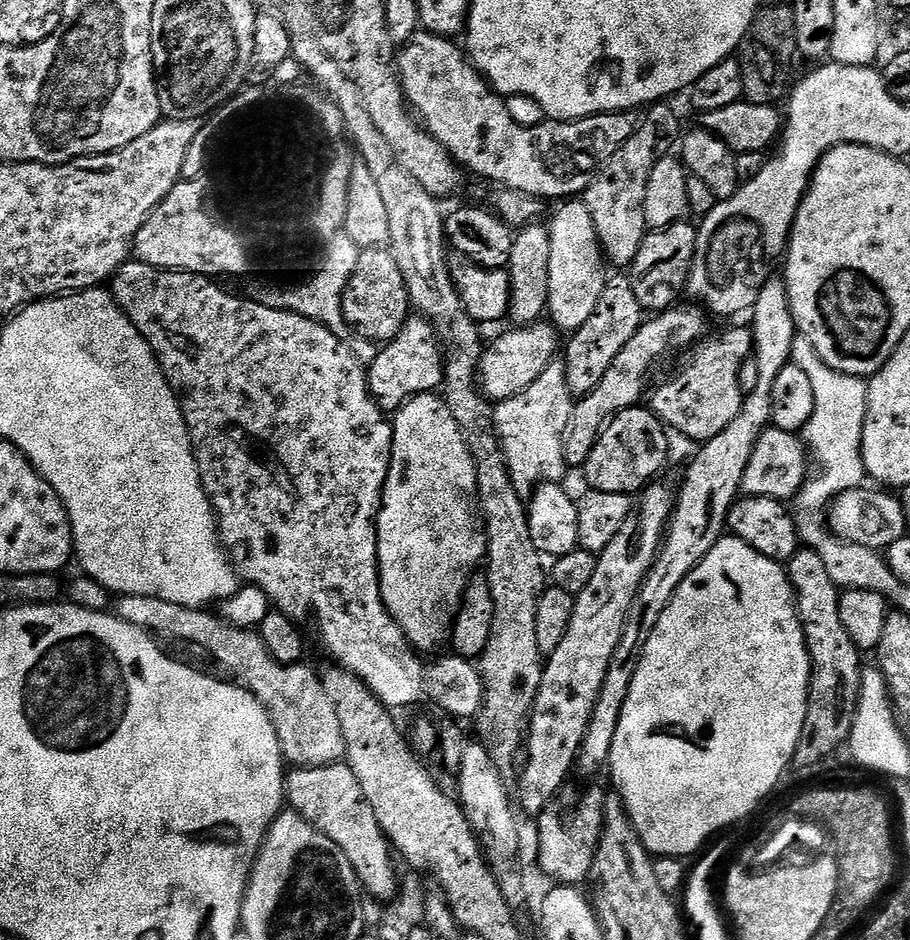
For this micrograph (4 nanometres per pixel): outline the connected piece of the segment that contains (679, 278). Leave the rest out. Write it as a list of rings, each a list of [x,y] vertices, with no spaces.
[[[681,222],[679,224],[671,224],[665,228],[657,228],[649,231],[645,236],[642,246],[638,250],[638,258],[636,263],[631,265],[630,279],[633,284],[634,292],[638,296],[638,302],[644,310],[655,314],[665,311],[677,303],[676,300],[681,295],[685,295],[688,286],[688,271],[692,268],[692,259],[696,253],[696,233],[697,225],[692,222]]]

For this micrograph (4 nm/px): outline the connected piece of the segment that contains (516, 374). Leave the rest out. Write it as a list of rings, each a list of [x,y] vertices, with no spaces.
[[[537,322],[527,326],[516,326],[511,330],[513,332],[502,333],[493,344],[491,341],[480,359],[478,383],[484,395],[493,402],[509,400],[514,398],[514,394],[526,390],[526,386],[530,386],[530,382],[534,382],[534,378],[538,378],[538,374],[542,374],[542,370],[546,370],[546,366],[558,356],[558,332],[551,323]]]

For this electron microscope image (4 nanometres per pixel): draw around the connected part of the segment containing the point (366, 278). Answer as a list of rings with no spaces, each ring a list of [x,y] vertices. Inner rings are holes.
[[[383,247],[361,251],[360,262],[349,278],[343,299],[343,320],[355,335],[373,342],[392,340],[410,315],[408,287],[394,262],[391,251]]]

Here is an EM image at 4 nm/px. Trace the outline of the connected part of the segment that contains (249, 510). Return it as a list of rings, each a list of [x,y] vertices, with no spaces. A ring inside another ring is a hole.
[[[129,259],[127,264],[123,264],[119,270],[112,275],[110,281],[110,291],[116,300],[116,305],[123,310],[126,318],[130,318],[130,322],[134,322],[134,326],[138,330],[138,334],[142,334],[142,338],[146,338],[146,342],[152,347],[152,352],[156,355],[156,360],[160,363],[160,368],[164,371],[164,377],[168,379],[168,384],[176,391],[176,400],[180,403],[180,409],[184,415],[184,421],[188,427],[188,433],[192,439],[192,449],[194,450],[194,458],[196,465],[200,467],[200,477],[202,478],[202,486],[206,490],[206,494],[212,500],[212,509],[216,512],[216,526],[220,529],[220,543],[224,546],[224,551],[228,553],[228,558],[232,565],[236,568],[236,573],[240,575],[241,581],[247,582],[253,588],[260,588],[269,598],[269,601],[275,606],[277,611],[280,611],[297,622],[303,622],[307,616],[313,616],[316,619],[316,632],[320,635],[320,644],[333,656],[335,663],[346,671],[352,672],[357,678],[364,681],[369,689],[382,701],[390,710],[396,708],[408,708],[411,704],[416,704],[419,700],[433,700],[436,704],[441,704],[446,711],[450,712],[451,717],[469,716],[475,718],[480,714],[480,707],[484,701],[484,683],[480,677],[480,669],[469,657],[459,654],[451,654],[452,656],[444,656],[441,660],[436,660],[433,664],[427,664],[425,657],[417,653],[416,649],[408,643],[404,637],[404,632],[398,626],[398,622],[388,612],[388,607],[384,605],[382,598],[382,590],[380,589],[380,563],[378,562],[378,534],[376,533],[376,519],[380,513],[380,499],[384,496],[384,483],[388,477],[388,467],[392,461],[392,426],[393,421],[386,415],[384,409],[376,405],[376,400],[372,397],[372,392],[368,389],[368,374],[366,371],[365,361],[356,357],[354,350],[350,350],[350,346],[343,339],[335,336],[327,328],[326,325],[319,324],[315,320],[302,317],[297,313],[285,312],[282,309],[271,309],[270,306],[264,306],[259,299],[255,300],[239,300],[236,296],[231,296],[224,288],[219,288],[216,285],[215,279],[200,276],[198,273],[190,273],[184,271],[176,271],[174,269],[160,269],[154,266],[144,265],[141,261]],[[278,536],[278,552],[272,554],[272,546],[270,546],[270,538]]]

